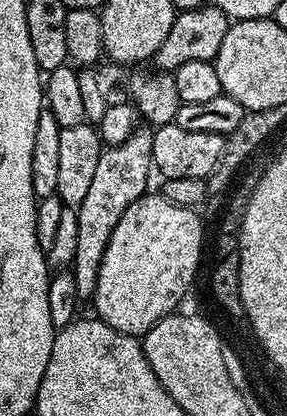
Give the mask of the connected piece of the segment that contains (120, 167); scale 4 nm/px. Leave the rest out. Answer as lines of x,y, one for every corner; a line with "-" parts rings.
138,128
122,144
109,146
101,153
98,169
94,172
94,180
90,184
90,193
76,210
78,248
74,251
70,272
74,276
80,300
91,299
98,284
100,261
102,256
106,256
106,244
110,244
110,236
118,220
122,220
122,212
126,212
126,208
130,208
130,204
134,204
134,200
138,200
149,189
148,177
153,177
153,174
151,129

